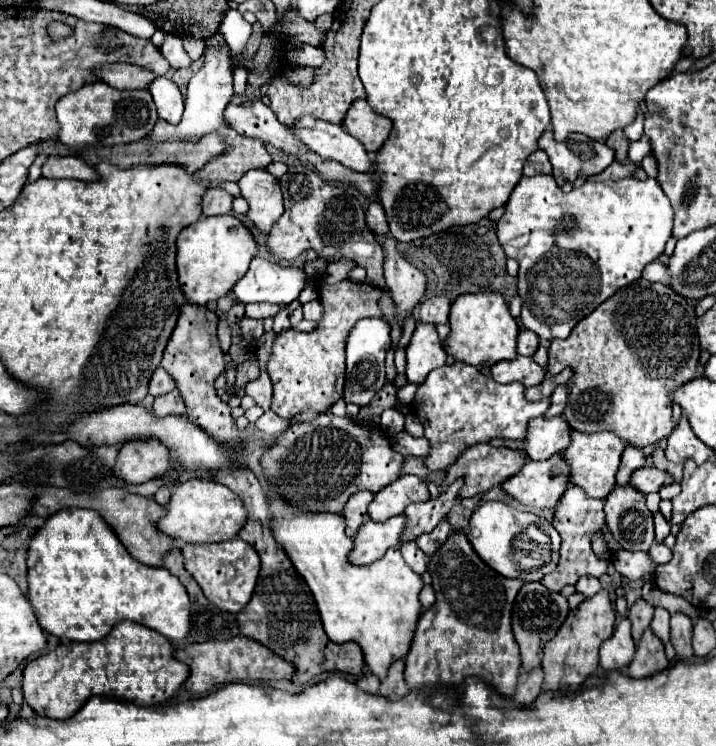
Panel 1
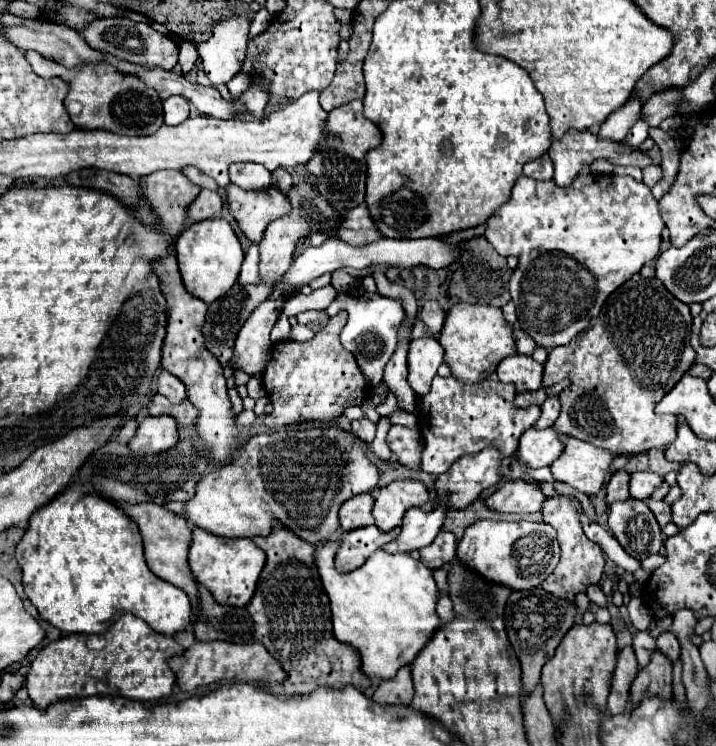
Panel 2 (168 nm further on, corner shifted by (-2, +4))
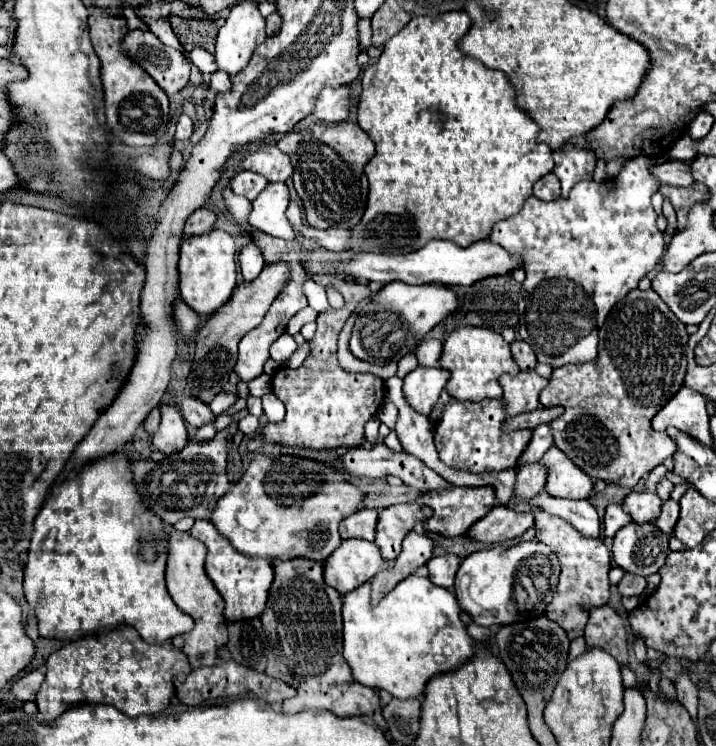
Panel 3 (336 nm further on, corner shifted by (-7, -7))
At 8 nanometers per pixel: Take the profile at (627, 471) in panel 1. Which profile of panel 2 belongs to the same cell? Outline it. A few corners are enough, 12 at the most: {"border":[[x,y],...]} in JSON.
{"border":[[629,472],[607,482],[607,504],[629,498]]}

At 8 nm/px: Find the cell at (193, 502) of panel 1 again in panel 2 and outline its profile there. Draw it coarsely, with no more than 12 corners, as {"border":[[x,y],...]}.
{"border":[[339,426],[247,440],[185,502],[193,526],[319,546],[375,490],[371,444]]}

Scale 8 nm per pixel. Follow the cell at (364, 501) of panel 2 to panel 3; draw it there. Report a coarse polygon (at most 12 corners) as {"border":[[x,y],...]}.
{"border":[[360,509],[340,523],[342,539],[374,541],[378,511]]}

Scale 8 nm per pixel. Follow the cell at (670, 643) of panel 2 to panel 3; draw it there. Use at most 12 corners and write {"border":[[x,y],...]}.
{"border":[[684,673],[676,681],[678,701],[696,719],[698,689]]}

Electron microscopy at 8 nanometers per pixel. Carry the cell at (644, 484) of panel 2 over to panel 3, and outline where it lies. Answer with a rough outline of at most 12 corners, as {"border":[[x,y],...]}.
{"border":[[632,491],[624,511],[634,523],[654,523],[662,501],[656,493]]}

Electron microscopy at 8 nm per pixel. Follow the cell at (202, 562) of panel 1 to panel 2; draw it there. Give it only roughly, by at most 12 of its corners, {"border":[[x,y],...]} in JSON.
{"border":[[193,528],[189,568],[219,604],[245,606],[265,552]]}

